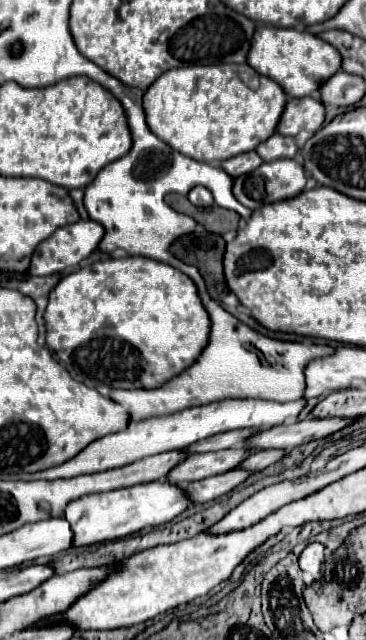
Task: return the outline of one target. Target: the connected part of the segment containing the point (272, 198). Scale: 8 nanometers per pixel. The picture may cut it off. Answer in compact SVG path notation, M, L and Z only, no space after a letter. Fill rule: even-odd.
M294 159L263 162L261 166L257 168L257 176L263 180L263 188L265 188L265 196L261 204L271 204L277 200L293 198L307 186L305 170Z

